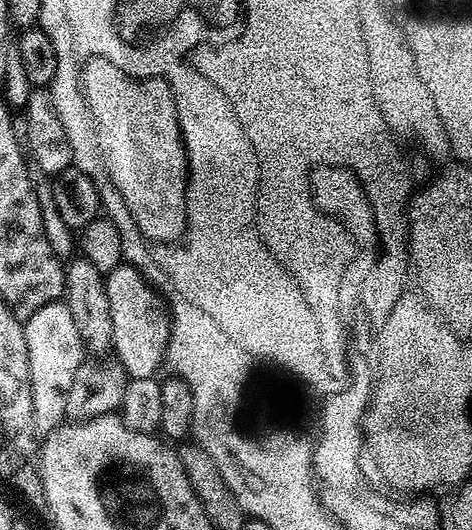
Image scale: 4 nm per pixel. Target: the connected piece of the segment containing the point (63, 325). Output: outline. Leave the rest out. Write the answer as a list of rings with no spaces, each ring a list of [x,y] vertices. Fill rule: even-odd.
[[[63,300],[43,304],[43,308],[24,319],[23,325],[27,340],[27,372],[31,380],[31,409],[37,406],[37,422],[41,422],[41,426],[55,429],[63,421],[67,392],[71,392],[71,380],[75,380],[75,372],[86,357],[87,346],[81,341],[79,328],[75,328],[71,308]]]

